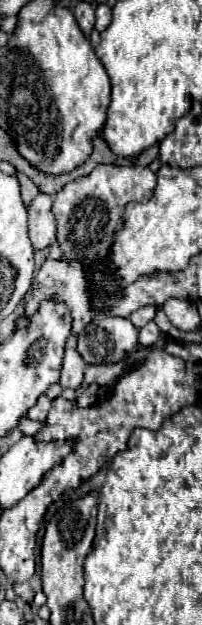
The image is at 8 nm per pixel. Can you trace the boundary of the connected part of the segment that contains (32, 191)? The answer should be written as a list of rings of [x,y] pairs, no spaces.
[[[17,173],[17,179],[19,179],[19,185],[21,185],[21,197],[23,197],[25,205],[29,205],[29,203],[39,195],[39,189],[37,189],[37,185],[35,185],[29,177],[25,177],[23,173]]]

